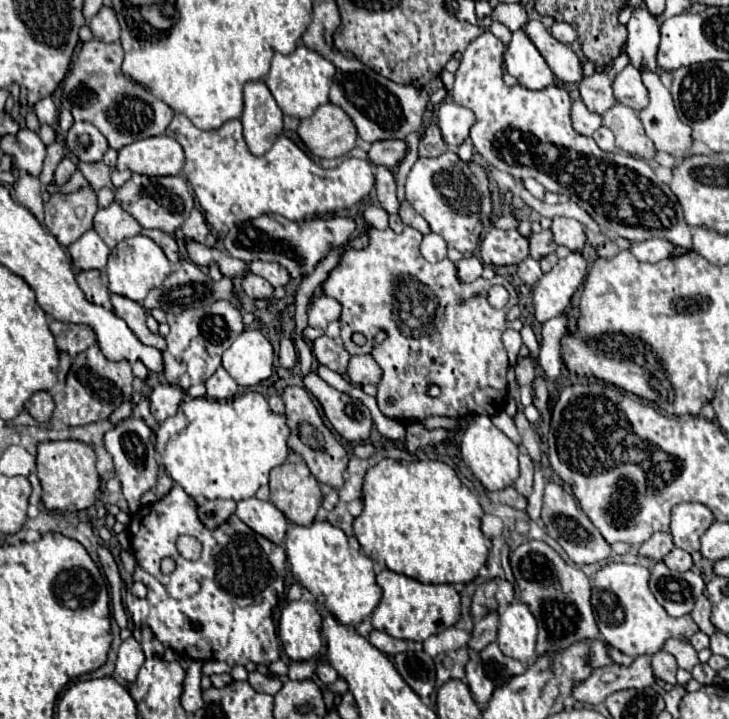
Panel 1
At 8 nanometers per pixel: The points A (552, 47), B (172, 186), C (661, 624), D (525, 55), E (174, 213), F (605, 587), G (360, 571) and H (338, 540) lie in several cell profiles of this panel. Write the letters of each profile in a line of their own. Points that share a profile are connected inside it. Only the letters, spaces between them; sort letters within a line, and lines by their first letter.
A
B E
C F
D
G H

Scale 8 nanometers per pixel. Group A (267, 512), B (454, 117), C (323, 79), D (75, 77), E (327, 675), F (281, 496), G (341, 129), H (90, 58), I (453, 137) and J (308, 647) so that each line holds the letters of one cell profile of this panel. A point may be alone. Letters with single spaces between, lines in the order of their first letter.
A
B I
C
D H
E
F
G
J

